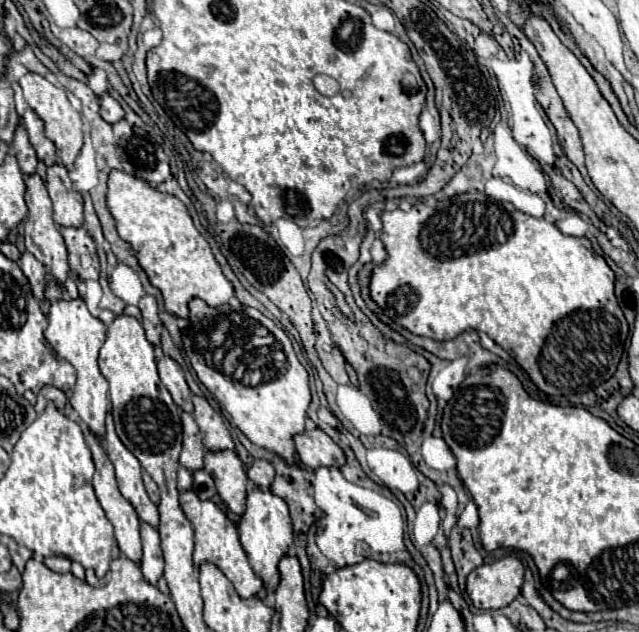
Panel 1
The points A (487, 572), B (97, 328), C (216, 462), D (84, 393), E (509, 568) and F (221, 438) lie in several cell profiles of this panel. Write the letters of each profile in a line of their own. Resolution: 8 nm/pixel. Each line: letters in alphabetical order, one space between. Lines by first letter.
A E
B D
C
F

